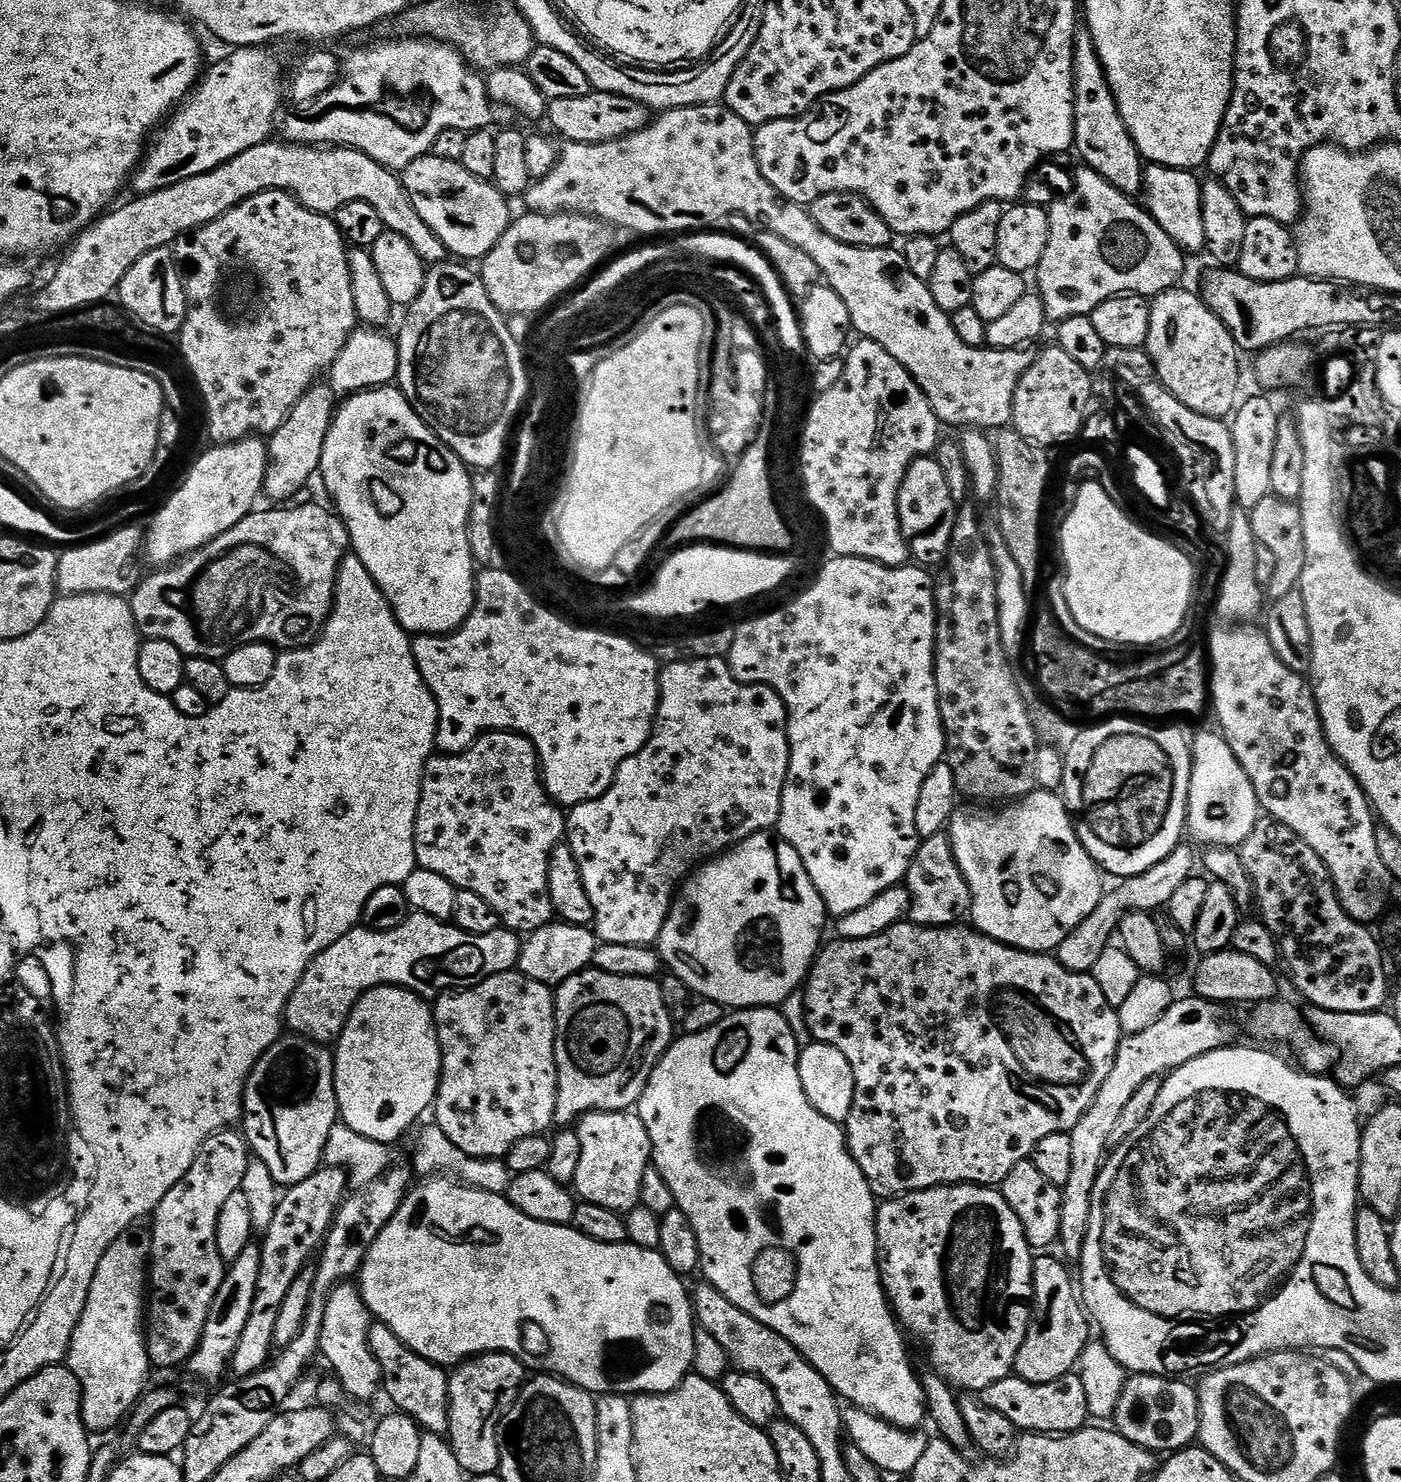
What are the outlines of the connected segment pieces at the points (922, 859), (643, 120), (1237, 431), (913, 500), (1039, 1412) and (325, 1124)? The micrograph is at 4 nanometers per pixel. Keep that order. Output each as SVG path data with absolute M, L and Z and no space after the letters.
M944 832L921 839L920 849L912 859L906 877L906 887L912 906L910 920L914 924L924 924L927 928L947 928L961 923L960 920L972 911L970 886L954 856L952 840Z
M593 91L582 98L558 98L547 101L546 120L561 136L561 141L570 144L597 144L634 134L646 127L650 119L650 109L634 98L619 96L613 92Z
M1261 395L1256 398L1250 398L1246 406L1242 410L1234 413L1230 420L1232 437L1234 438L1234 470L1232 477L1234 478L1234 500L1241 509L1250 510L1254 506L1258 506L1258 502L1262 502L1262 498L1272 495L1272 487L1270 486L1270 466L1274 462L1274 450L1278 442L1278 426L1282 419L1281 413L1276 413L1276 408L1267 400L1267 395Z
M920 456L906 470L898 490L900 532L908 542L911 559L917 565L943 565L948 558L950 538L954 534L958 506L950 496L949 483L942 468L932 456Z
M1013 1374L1002 1382L994 1382L994 1386L985 1388L982 1399L986 1406L998 1410L998 1414L1006 1414L1006 1418L1014 1422L1016 1429L1025 1433L1067 1434L1085 1427L1090 1420L1086 1390L1076 1374L1069 1374L1045 1384L1031 1384L1021 1376Z
M281 1035L262 1054L244 1088L242 1131L255 1159L266 1164L277 1186L302 1182L321 1167L326 1138L337 1122L333 1053L305 1036Z

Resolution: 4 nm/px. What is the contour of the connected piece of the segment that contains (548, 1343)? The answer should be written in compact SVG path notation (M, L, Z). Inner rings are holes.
M428 1178L420 1183L424 1184L417 1183L405 1195L394 1218L386 1222L382 1234L378 1234L374 1246L370 1246L364 1265L360 1267L358 1273L358 1287L360 1293L364 1295L369 1312L379 1323L390 1326L390 1330L394 1330L400 1341L410 1350L414 1350L414 1354L426 1358L431 1364L459 1366L465 1360L482 1356L485 1352L505 1352L516 1357L525 1369L559 1376L560 1379L575 1384L577 1388L583 1388L586 1392L629 1398L637 1394L674 1390L693 1371L698 1325L692 1298L689 1289L684 1289L685 1281L670 1267L660 1251L655 1248L639 1248L627 1242L623 1244L594 1242L594 1238L586 1238L586 1234L582 1234L575 1226L547 1224L538 1222L534 1218L526 1218L522 1210L518 1210L508 1201L507 1195L487 1192L481 1188L469 1188L452 1178ZM452 1200L460 1200L460 1220L464 1224L456 1224L452 1228L453 1234L460 1240L444 1240L444 1228L436 1224L436 1212L440 1212L440 1220L444 1224L450 1223L455 1218L456 1212L452 1209ZM476 1200L480 1200L481 1208L475 1208Z

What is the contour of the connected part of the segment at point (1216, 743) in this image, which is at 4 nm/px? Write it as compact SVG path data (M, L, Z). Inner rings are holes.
M1219 731L1198 733L1190 747L1192 777L1188 795L1187 831L1197 845L1239 849L1246 838L1250 838L1250 830L1254 830L1254 826L1262 818L1262 809L1254 794L1254 786L1246 770L1242 770L1238 758L1234 758L1234 750L1230 750Z

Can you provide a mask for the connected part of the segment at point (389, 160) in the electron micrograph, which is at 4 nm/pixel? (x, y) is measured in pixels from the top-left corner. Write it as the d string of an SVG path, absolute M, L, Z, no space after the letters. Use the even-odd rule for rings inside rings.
M409 35L408 40L380 40L352 52L342 64L340 79L326 94L293 116L279 121L278 132L289 144L353 148L378 162L383 168L402 170L420 156L427 156L434 138L442 130L479 132L493 127L497 109L488 97L485 77L473 68L451 44Z

